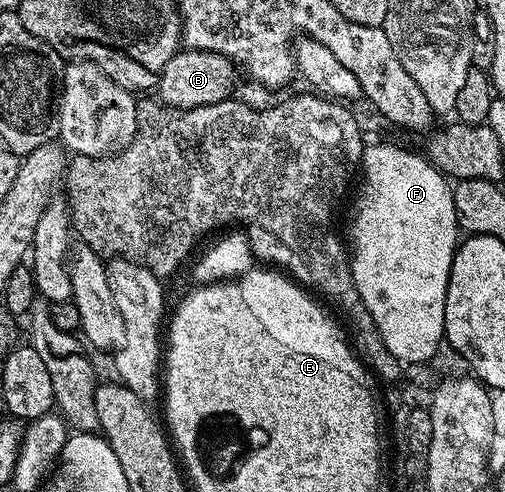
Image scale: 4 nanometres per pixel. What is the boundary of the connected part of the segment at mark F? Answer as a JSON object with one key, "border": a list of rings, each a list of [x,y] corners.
{"border":[[[365,145],[362,159],[362,178],[364,183],[360,186],[360,199],[356,202],[356,215],[352,218],[352,246],[350,242],[350,265],[354,284],[358,288],[358,296],[362,296],[362,304],[374,316],[374,324],[378,324],[378,332],[382,332],[382,340],[386,344],[389,352],[400,361],[401,364],[410,362],[431,363],[432,357],[436,354],[440,342],[445,341],[444,336],[444,313],[446,312],[446,288],[448,287],[448,277],[452,267],[452,257],[456,255],[458,245],[458,227],[456,225],[456,209],[452,199],[453,187],[449,179],[441,174],[431,161],[423,153],[411,154],[408,150],[403,150],[400,146],[372,146]]]}

